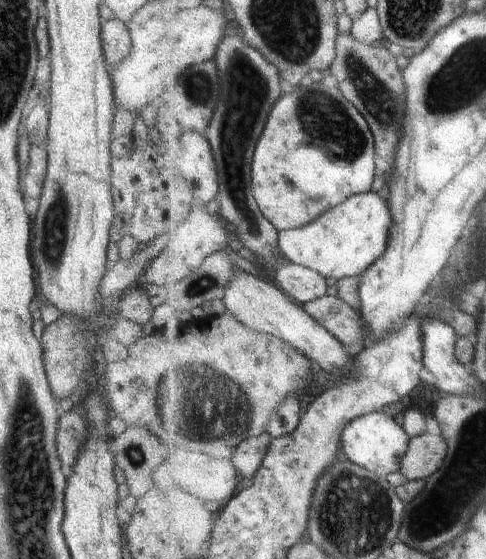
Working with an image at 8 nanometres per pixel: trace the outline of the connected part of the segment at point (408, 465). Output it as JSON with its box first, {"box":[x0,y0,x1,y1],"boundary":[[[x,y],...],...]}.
{"box":[402,433,449,480],"boundary":[[[426,433],[411,440],[411,449],[403,460],[402,473],[410,480],[429,479],[436,474],[449,453],[449,444],[441,435]]]}

